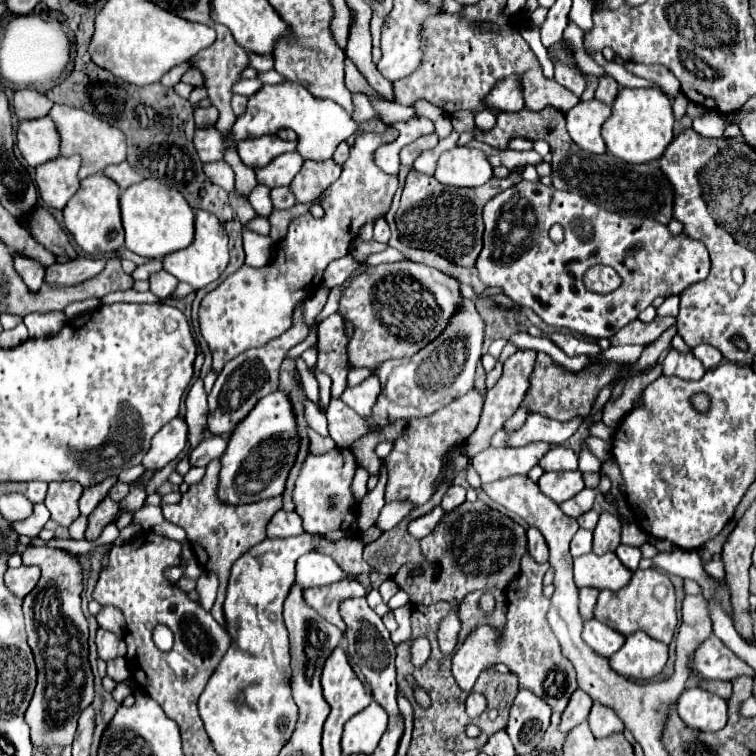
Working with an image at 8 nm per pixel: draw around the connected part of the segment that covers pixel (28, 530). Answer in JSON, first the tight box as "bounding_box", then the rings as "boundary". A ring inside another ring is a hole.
{"bounding_box":[14,505,50,537],"boundary":[[[34,505],[34,513],[28,519],[14,523],[14,527],[16,527],[16,531],[20,535],[38,537],[38,533],[44,529],[44,525],[46,525],[48,519],[50,519],[50,513],[48,513],[46,505]]]}

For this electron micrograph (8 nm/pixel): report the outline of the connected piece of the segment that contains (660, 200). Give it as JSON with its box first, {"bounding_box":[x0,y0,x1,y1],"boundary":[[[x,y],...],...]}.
{"bounding_box":[464,109,672,223],"boundary":[[[522,109],[518,113],[500,111],[498,121],[492,129],[482,131],[478,127],[468,127],[464,133],[472,133],[474,139],[488,143],[496,149],[506,149],[508,139],[512,137],[528,137],[528,139],[544,139],[552,149],[552,187],[562,191],[580,193],[582,197],[588,197],[588,201],[606,207],[608,211],[616,213],[628,213],[628,215],[640,215],[640,217],[652,217],[660,223],[670,223],[672,219],[672,185],[668,177],[664,177],[660,165],[652,161],[650,165],[630,165],[622,159],[604,153],[594,155],[584,149],[578,149],[578,145],[570,139],[566,131],[566,119],[564,113],[556,109],[542,109],[542,111],[530,111]]]}

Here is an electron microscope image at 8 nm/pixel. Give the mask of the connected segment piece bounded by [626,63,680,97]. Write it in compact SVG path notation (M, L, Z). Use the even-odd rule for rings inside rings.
M626 63L626 69L638 77L650 79L658 83L670 97L676 97L680 93L680 83L676 77L662 65L636 65L636 63Z

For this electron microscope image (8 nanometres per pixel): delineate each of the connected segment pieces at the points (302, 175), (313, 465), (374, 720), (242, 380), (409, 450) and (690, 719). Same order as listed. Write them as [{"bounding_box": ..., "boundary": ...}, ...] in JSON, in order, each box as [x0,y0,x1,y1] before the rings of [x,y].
[{"bounding_box":[292,159,342,203],"boundary":[[[332,159],[328,161],[306,161],[298,175],[292,181],[292,191],[300,203],[314,201],[320,197],[328,185],[332,185],[340,177],[342,167]]]},{"bounding_box":[294,447,360,541],"boundary":[[[336,447],[320,457],[312,453],[308,455],[294,489],[296,513],[302,517],[306,533],[318,535],[326,541],[340,541],[344,537],[354,537],[356,533],[360,535],[360,531],[354,529],[354,525],[350,523],[350,519],[356,519],[356,507],[358,507],[358,501],[350,489],[354,469],[356,459],[350,449]]]},{"bounding_box":[342,701,388,755],"boundary":[[[372,701],[366,709],[362,709],[346,723],[342,735],[344,755],[352,753],[372,755],[374,749],[378,747],[380,737],[386,731],[386,723],[388,723],[386,711],[376,701]]]},{"bounding_box":[208,305,308,435],"boundary":[[[302,305],[296,307],[294,313],[294,327],[290,331],[286,331],[282,337],[270,341],[268,345],[264,345],[262,349],[250,349],[240,353],[238,357],[234,357],[232,361],[228,361],[228,365],[220,371],[212,393],[208,395],[208,403],[210,403],[210,413],[208,413],[208,427],[212,435],[232,435],[236,425],[254,409],[254,405],[268,393],[278,389],[278,373],[280,373],[280,365],[286,357],[286,353],[302,343],[308,335],[308,327],[304,323],[302,317]]]},{"bounding_box":[386,389,482,505],"boundary":[[[476,389],[468,395],[452,401],[448,407],[436,411],[432,417],[412,419],[408,421],[406,433],[394,443],[392,453],[386,457],[388,463],[388,485],[386,485],[386,503],[390,501],[412,501],[416,505],[424,505],[432,493],[436,477],[444,467],[444,457],[458,441],[464,441],[474,433],[480,413],[482,413],[482,397]]]},{"bounding_box":[676,685,728,731],"boundary":[[[696,685],[684,689],[676,711],[686,725],[700,731],[718,731],[728,721],[726,701],[716,693],[710,693]]]}]

